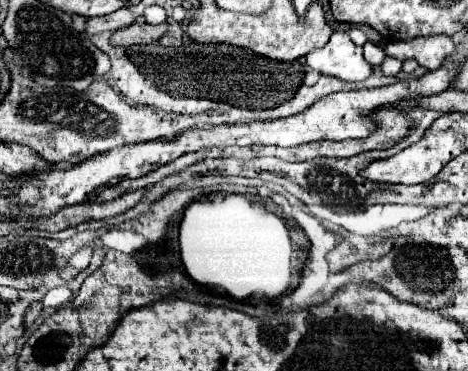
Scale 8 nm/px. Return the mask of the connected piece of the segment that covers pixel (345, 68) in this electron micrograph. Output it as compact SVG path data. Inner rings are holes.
M333 32L329 44L305 56L305 64L323 76L335 76L345 82L361 82L373 72L363 58L363 48L353 44L347 32Z

